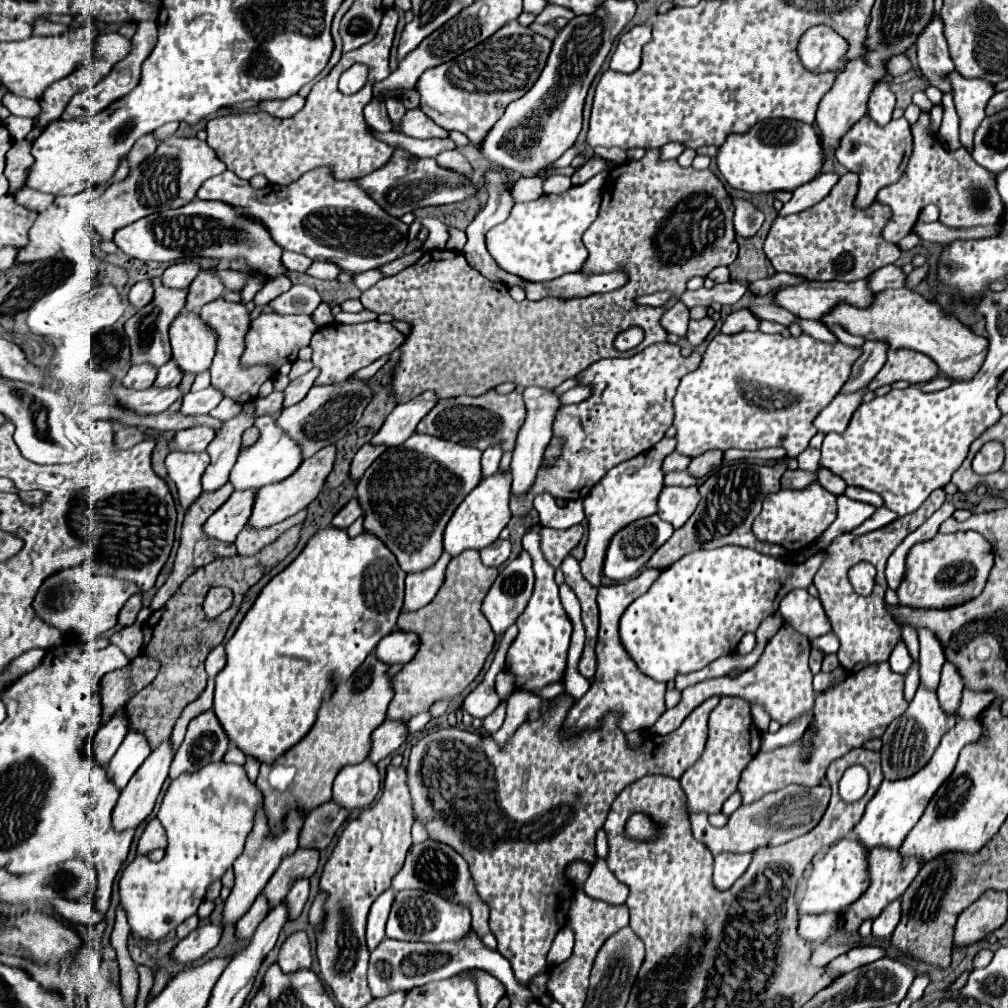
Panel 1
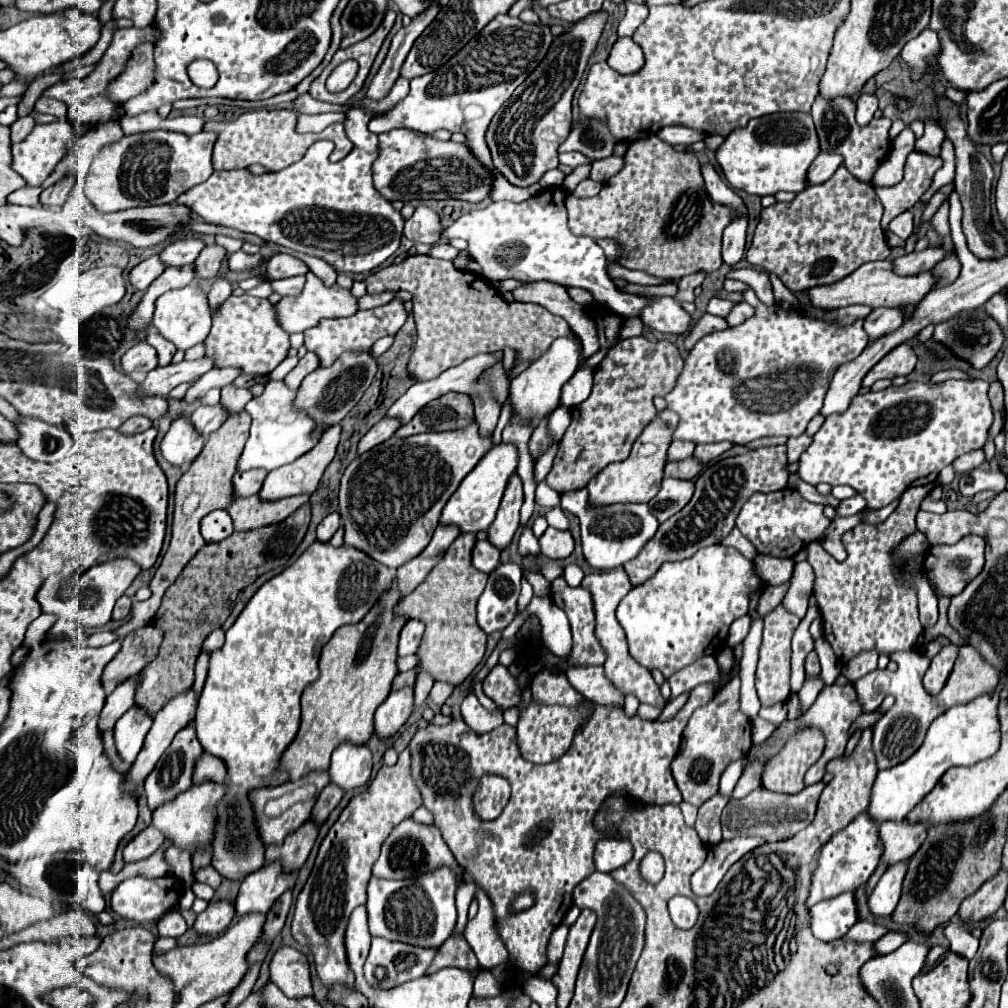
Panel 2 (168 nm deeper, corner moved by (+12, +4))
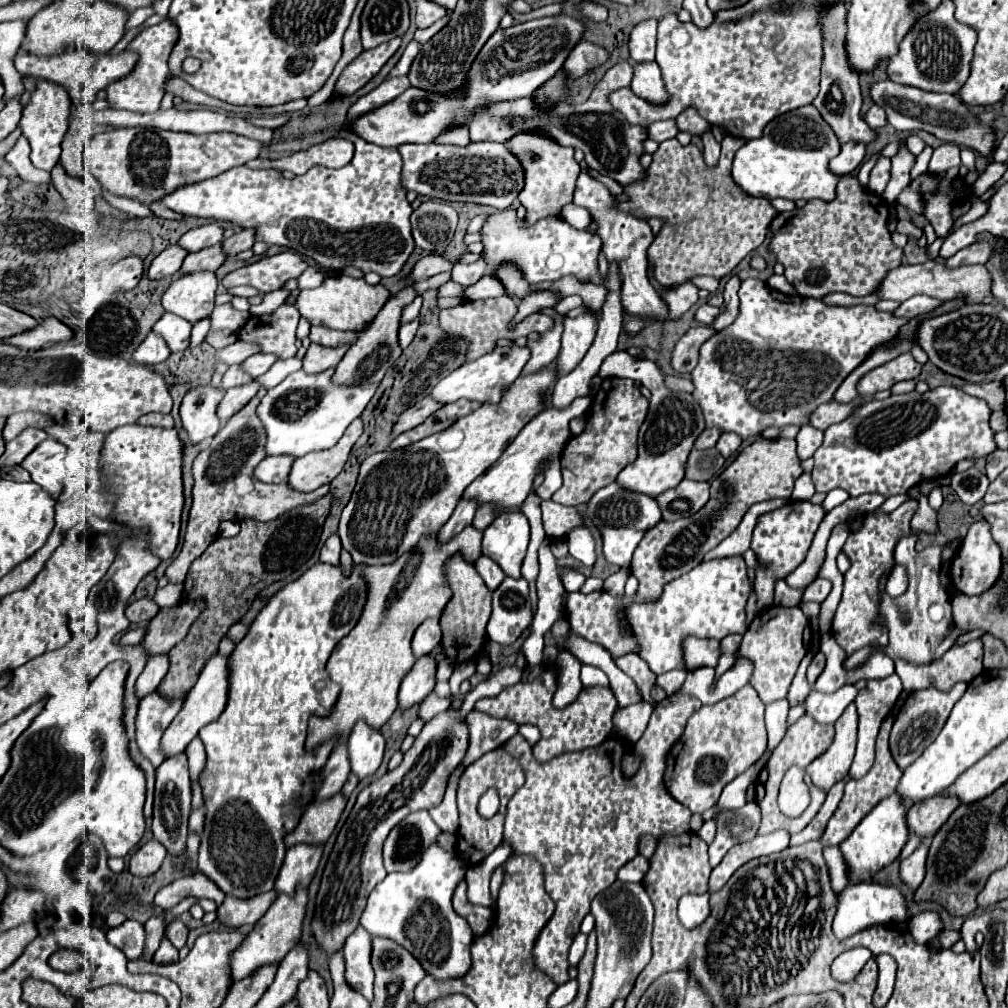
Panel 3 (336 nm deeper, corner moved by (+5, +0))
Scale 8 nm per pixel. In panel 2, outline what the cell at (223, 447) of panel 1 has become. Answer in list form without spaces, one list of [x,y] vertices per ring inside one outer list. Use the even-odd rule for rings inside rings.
[[[228,384],[222,388],[222,404],[230,410],[230,414],[240,412],[248,402],[252,400],[252,394],[248,388],[236,388],[234,384]]]

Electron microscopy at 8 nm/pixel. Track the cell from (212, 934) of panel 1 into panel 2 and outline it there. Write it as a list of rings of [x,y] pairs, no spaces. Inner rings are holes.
[[[218,900],[218,902],[210,902],[208,908],[198,914],[194,930],[200,934],[220,934],[228,928],[228,924],[234,918],[234,902],[230,900]]]

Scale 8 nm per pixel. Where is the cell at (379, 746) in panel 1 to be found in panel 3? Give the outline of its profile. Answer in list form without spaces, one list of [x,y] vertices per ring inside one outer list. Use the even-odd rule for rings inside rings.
[[[425,656],[415,662],[407,678],[401,682],[399,690],[399,710],[409,710],[415,704],[421,704],[433,692],[435,686],[435,662],[431,656]]]

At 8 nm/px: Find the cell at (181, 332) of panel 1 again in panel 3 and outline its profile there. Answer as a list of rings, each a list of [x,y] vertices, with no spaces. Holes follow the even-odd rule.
[[[213,272],[187,274],[169,286],[161,302],[165,312],[177,314],[193,326],[211,316],[217,287],[218,280]]]

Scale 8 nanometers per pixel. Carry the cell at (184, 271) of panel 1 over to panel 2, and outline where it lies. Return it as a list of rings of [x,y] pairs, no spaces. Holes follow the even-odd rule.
[[[180,238],[172,244],[168,244],[160,252],[160,258],[166,266],[186,266],[198,258],[198,254],[204,246],[206,244],[200,238]]]

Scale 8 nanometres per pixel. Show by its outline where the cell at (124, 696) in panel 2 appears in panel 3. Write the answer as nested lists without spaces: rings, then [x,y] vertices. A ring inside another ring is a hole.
[[[155,656],[155,658],[149,658],[145,670],[141,672],[141,676],[137,678],[135,682],[135,696],[141,700],[145,698],[147,694],[151,694],[153,690],[157,690],[159,682],[163,680],[163,676],[167,674],[167,668],[169,668],[169,660],[167,656]]]

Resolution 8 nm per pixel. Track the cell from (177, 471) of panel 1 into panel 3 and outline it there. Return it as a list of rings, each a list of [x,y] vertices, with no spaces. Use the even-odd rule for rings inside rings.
[[[197,386],[183,398],[181,424],[189,434],[191,444],[209,442],[219,432],[219,420],[215,420],[215,410],[223,394],[223,388]]]

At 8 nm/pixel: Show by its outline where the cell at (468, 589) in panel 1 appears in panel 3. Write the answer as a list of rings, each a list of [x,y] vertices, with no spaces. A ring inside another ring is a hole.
[[[459,554],[451,556],[445,562],[445,578],[453,596],[441,614],[441,630],[443,630],[441,648],[443,648],[443,654],[447,654],[447,660],[459,666],[459,664],[477,660],[485,652],[485,642],[487,642],[485,626],[491,616],[491,590],[485,586],[475,566]]]

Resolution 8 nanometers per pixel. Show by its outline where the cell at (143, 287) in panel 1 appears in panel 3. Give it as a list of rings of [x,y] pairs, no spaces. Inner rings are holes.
[[[169,246],[165,252],[161,252],[149,266],[147,270],[147,276],[149,280],[161,280],[161,278],[167,278],[167,276],[173,276],[179,266],[183,264],[187,252],[181,248],[181,246]]]

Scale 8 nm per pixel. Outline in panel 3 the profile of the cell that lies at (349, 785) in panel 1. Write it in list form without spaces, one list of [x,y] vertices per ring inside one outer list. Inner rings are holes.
[[[359,720],[347,740],[351,772],[359,780],[375,774],[377,768],[381,766],[383,750],[385,750],[383,734],[379,730],[369,728],[363,720]]]

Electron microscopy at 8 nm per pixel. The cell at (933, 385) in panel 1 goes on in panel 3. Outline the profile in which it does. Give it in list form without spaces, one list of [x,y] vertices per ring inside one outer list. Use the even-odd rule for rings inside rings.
[[[965,382],[961,390],[971,394],[971,396],[983,398],[991,406],[991,410],[1001,410],[1005,406],[1005,390],[1003,390],[1001,382],[983,382],[983,384]]]

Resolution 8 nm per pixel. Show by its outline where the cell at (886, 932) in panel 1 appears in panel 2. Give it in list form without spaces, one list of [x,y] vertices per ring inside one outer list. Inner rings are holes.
[[[896,862],[896,866],[888,868],[882,878],[878,880],[872,896],[870,896],[870,910],[876,916],[890,916],[902,896],[902,880],[906,874],[906,862]]]

